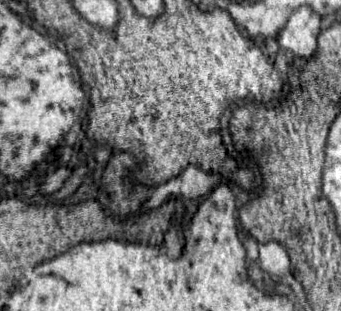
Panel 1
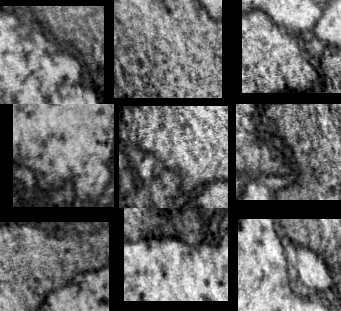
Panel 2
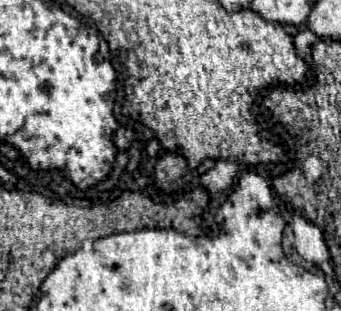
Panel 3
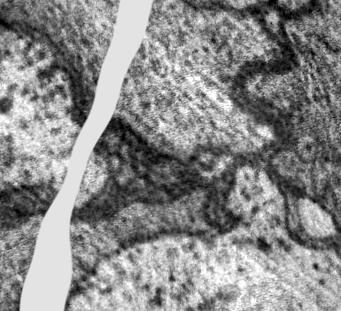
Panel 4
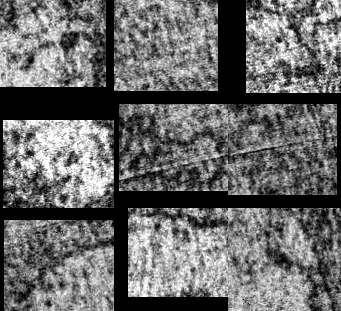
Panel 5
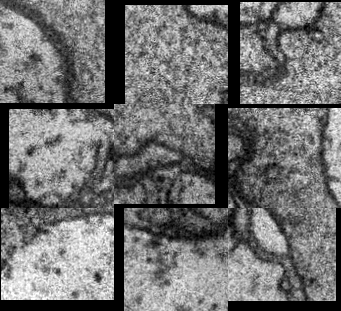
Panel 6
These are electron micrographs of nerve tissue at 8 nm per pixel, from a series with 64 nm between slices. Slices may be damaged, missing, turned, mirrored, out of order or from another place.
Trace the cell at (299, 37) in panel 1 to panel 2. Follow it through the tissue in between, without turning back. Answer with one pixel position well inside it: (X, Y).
(338, 26)

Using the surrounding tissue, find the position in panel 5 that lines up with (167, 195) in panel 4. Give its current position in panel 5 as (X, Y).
(159, 175)

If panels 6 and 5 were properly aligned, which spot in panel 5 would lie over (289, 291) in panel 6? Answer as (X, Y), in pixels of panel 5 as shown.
(318, 306)

